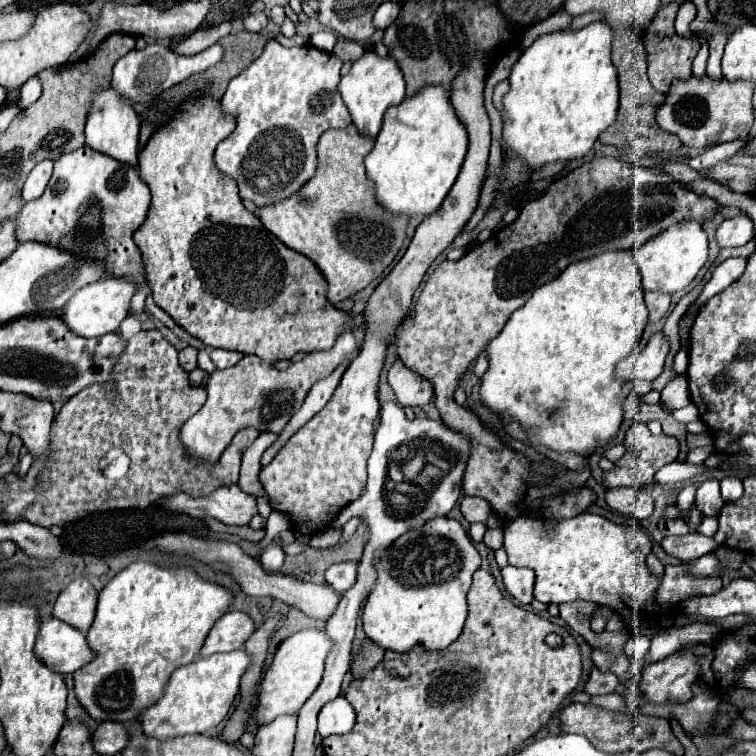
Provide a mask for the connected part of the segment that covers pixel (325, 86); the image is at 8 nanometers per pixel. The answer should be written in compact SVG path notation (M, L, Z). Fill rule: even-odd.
M270 41L264 53L236 75L224 97L222 113L234 115L236 129L216 147L216 167L234 177L242 199L264 207L290 197L316 171L318 137L332 127L346 127L352 119L336 91L340 59L314 47L282 47Z

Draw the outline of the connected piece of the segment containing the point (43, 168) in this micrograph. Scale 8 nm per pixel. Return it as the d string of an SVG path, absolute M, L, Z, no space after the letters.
M40 161L32 171L30 171L30 175L28 175L28 179L26 179L26 183L24 183L24 189L22 189L22 197L24 197L24 201L32 201L32 199L38 199L42 193L44 193L44 189L46 189L46 185L48 185L48 181L50 181L50 175L52 175L52 161Z

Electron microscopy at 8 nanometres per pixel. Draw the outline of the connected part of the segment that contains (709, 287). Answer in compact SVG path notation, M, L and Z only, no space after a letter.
M732 257L732 259L726 259L724 263L720 263L716 267L712 279L706 283L702 295L698 297L698 303L704 305L710 297L714 297L716 293L724 291L730 283L734 283L744 273L744 267L746 267L746 259L744 257Z

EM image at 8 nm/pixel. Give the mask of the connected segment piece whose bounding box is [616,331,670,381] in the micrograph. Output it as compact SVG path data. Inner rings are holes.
M658 331L650 337L648 345L644 347L642 353L638 353L634 359L624 359L616 367L616 375L624 381L654 381L668 357L670 351L670 341L664 335L664 331Z

